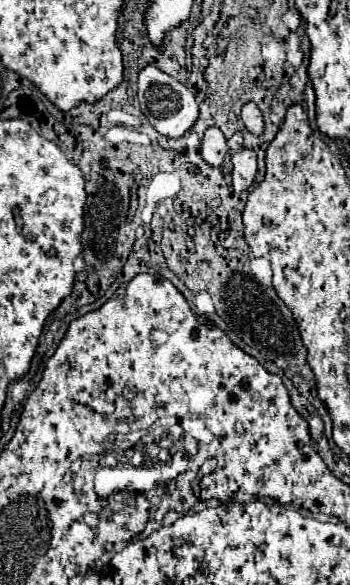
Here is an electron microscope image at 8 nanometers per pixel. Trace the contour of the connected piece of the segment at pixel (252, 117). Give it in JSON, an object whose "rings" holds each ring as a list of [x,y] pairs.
{"rings":[[[245,103],[243,105],[241,119],[243,119],[243,125],[247,127],[247,131],[251,131],[253,135],[261,135],[263,133],[263,115],[257,109],[255,103]]]}

